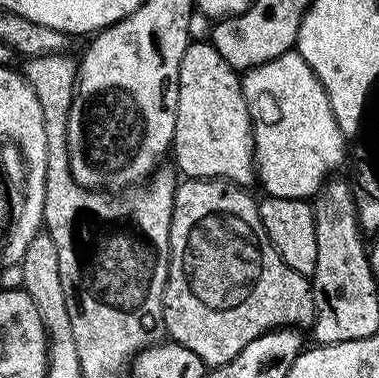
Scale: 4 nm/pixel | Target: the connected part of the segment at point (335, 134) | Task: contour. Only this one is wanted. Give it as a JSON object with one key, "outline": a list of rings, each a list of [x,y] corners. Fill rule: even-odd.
{"outline":[[[296,52],[289,54],[281,54],[276,56],[276,60],[265,62],[259,66],[253,66],[252,69],[245,71],[241,75],[242,91],[246,97],[248,104],[248,112],[250,113],[250,123],[254,125],[254,160],[256,163],[256,178],[262,186],[266,189],[265,193],[272,198],[300,198],[303,200],[313,199],[314,195],[326,185],[330,174],[342,161],[347,161],[348,150],[346,154],[346,142],[348,142],[347,135],[340,132],[340,128],[336,124],[336,116],[332,116],[332,104],[328,104],[328,96],[324,92],[324,88],[320,84],[320,80],[316,76],[316,72],[312,72],[312,68],[304,60],[304,56],[300,56]]]}

